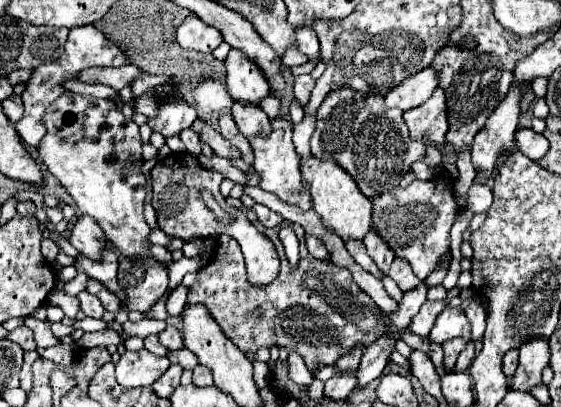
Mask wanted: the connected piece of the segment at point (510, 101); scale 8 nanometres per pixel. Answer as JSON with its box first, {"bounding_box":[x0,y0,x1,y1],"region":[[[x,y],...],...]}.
{"bounding_box":[471,89,519,185],"region":[[[517,89],[509,93],[501,105],[497,105],[497,113],[489,115],[489,121],[485,123],[485,129],[477,133],[473,145],[471,145],[471,159],[475,167],[475,179],[473,183],[487,185],[495,163],[497,163],[497,149],[505,145],[505,149],[513,149],[513,135],[519,125],[519,113],[517,113]]]}

